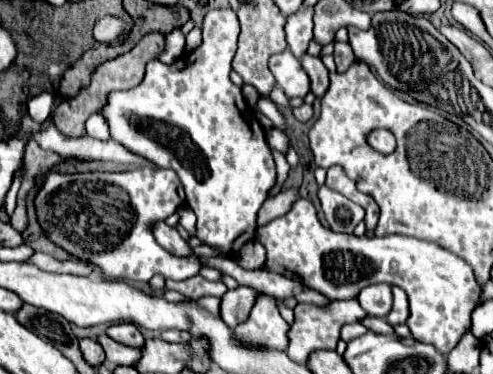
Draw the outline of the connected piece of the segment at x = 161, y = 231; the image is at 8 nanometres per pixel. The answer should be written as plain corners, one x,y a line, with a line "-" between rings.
165,222
157,224
155,238
157,238
157,244
173,256
193,256
193,250
189,248
189,244
179,236
175,228
169,228

